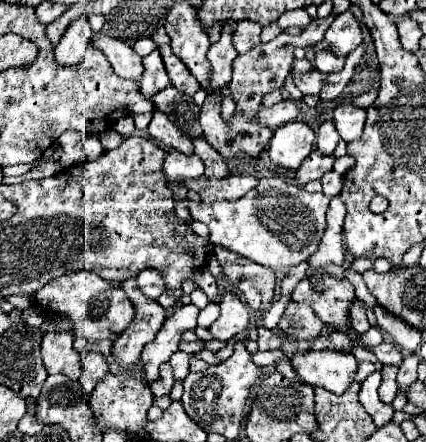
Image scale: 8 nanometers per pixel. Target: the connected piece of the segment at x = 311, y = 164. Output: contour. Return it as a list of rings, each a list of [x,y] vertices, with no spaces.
[[[312,152],[312,156],[308,156],[302,166],[296,170],[294,180],[304,186],[312,180],[320,180],[334,164],[334,156],[318,156],[318,152]]]

